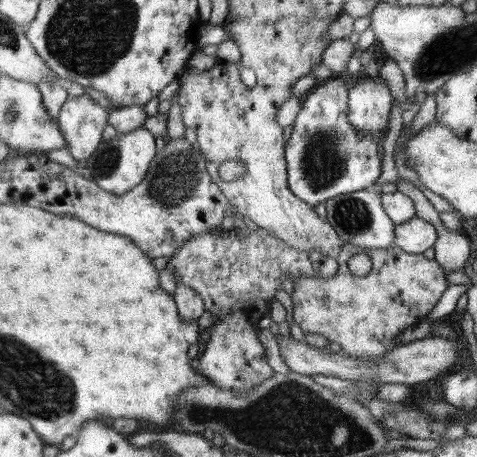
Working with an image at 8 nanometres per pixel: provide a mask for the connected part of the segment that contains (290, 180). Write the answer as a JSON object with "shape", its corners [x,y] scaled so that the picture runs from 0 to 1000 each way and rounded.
{"shape":[[[694,166],[686,179],[669,179],[648,210],[631,214],[631,241],[602,289],[602,315],[593,324],[602,411],[648,451],[665,451],[702,429],[778,416],[799,381],[799,311],[816,280],[807,280],[795,302],[753,293],[732,271],[727,223],[732,179],[723,166]]]}

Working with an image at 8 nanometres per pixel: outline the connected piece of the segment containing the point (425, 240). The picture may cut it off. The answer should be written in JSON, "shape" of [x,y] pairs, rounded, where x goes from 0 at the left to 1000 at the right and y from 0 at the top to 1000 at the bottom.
{"shape":[[[862,477],[836,495],[824,495],[824,503],[828,503],[824,538],[841,543],[853,556],[887,556],[916,530],[912,499],[883,477]]]}

